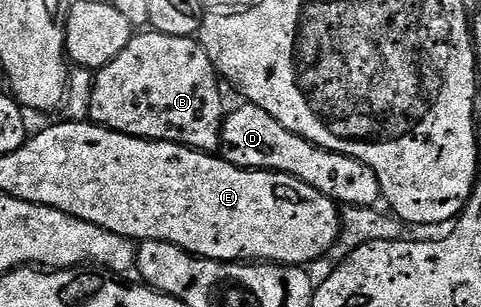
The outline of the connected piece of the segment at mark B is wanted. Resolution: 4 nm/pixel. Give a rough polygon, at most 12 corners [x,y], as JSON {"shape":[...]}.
{"shape":[[144,29],[95,72],[91,122],[216,153],[220,72]]}

